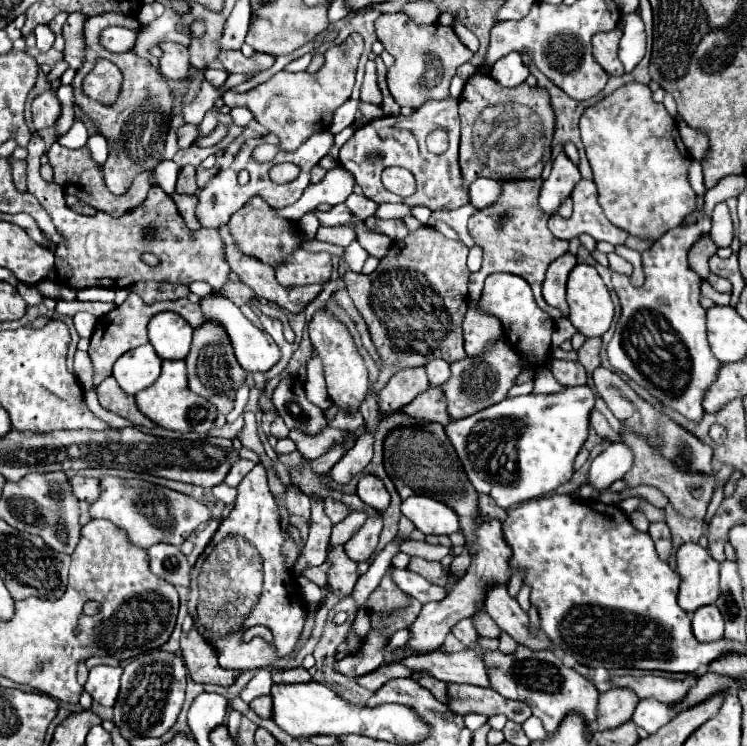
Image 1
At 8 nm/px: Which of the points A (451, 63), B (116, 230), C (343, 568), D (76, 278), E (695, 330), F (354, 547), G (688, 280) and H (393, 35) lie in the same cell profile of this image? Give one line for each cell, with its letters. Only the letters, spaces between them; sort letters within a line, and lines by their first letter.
A H
B D
C
E G
F

